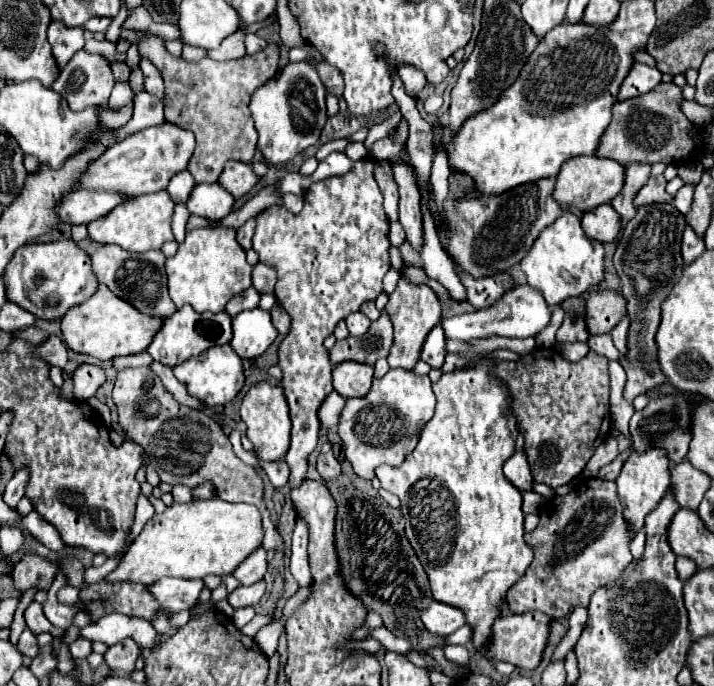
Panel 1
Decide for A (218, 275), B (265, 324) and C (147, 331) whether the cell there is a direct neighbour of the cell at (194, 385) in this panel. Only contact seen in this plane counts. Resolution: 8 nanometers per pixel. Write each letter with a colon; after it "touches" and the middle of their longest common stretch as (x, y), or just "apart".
A: apart
B: touches (235, 351)
C: apart

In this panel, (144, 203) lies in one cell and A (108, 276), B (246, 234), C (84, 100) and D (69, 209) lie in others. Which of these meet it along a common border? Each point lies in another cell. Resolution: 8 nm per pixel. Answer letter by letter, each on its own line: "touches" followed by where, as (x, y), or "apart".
A: touches (130, 250)
B: apart
C: apart
D: touches (107, 212)

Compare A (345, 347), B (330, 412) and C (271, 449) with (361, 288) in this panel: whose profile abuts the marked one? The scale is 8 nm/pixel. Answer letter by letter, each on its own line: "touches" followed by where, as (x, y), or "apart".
A: touches (329, 358)
B: touches (318, 408)
C: touches (289, 418)

